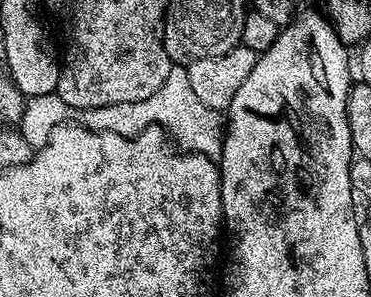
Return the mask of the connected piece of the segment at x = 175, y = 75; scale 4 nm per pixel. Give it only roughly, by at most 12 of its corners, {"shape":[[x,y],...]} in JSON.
{"shape":[[186,69],[114,117],[106,133],[160,125],[179,150],[222,155],[223,114],[192,91]]}

